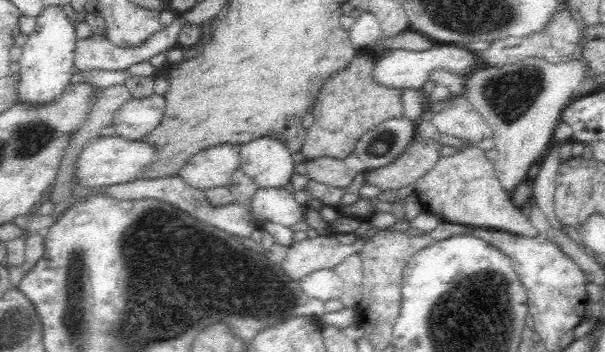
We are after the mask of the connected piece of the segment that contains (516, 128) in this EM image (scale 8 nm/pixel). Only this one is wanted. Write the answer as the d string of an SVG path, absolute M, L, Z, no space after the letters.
M528 58L518 63L496 66L482 66L474 70L466 81L466 86L461 96L465 97L472 107L488 122L493 129L493 140L495 141L499 156L494 161L495 171L500 186L506 194L512 196L516 187L528 178L529 167L536 163L538 157L543 157L545 152L553 144L552 133L559 123L560 111L568 105L574 97L574 91L582 79L587 77L588 66L584 60L568 58L559 64L544 62L542 58Z

